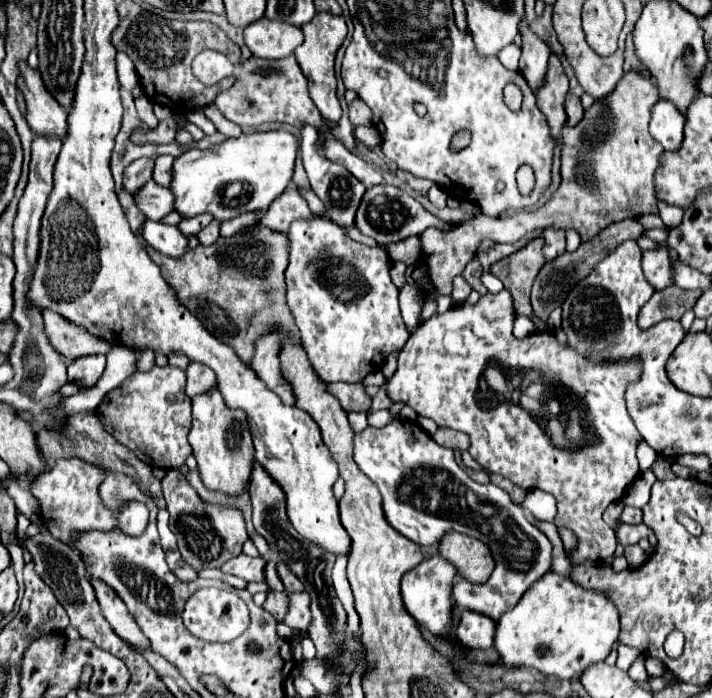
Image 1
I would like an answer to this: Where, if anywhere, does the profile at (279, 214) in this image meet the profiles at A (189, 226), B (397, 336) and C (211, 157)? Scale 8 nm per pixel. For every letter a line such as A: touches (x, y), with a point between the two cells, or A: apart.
A: apart
B: touches (295, 220)
C: touches (276, 197)

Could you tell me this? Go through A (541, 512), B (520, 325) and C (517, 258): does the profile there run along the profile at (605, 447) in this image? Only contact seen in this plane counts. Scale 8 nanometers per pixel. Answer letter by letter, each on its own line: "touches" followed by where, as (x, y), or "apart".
A: touches (553, 497)
B: touches (516, 336)
C: touches (512, 300)

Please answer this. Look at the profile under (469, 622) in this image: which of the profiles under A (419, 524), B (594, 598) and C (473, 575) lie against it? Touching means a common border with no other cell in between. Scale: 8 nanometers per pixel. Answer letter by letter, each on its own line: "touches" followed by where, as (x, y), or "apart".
A: touches (479, 612)
B: touches (494, 634)
C: apart

